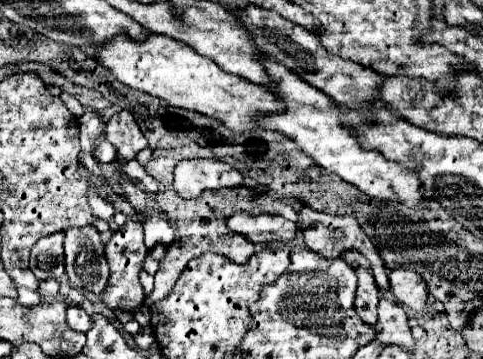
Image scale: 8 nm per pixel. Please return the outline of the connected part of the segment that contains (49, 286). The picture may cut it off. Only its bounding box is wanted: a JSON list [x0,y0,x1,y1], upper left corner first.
[40,279,60,299]

